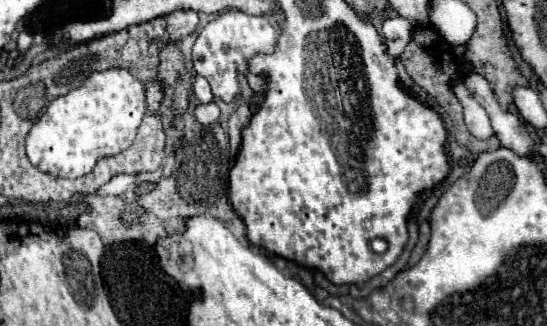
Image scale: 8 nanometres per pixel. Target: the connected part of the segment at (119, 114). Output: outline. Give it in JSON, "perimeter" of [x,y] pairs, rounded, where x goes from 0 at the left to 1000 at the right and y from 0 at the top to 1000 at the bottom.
{"perimeter":[[[205,209],[194,221],[172,221],[168,233],[161,233],[161,245],[146,270],[124,282],[121,294],[106,294],[102,307],[95,307],[84,344],[69,362],[69,374],[62,380],[48,429],[51,491],[73,528],[84,528],[99,546],[146,546],[176,509],[176,491],[183,479],[208,479],[241,442],[252,405],[252,387],[260,374],[263,337],[267,337],[263,264],[249,233],[219,209]]]}

